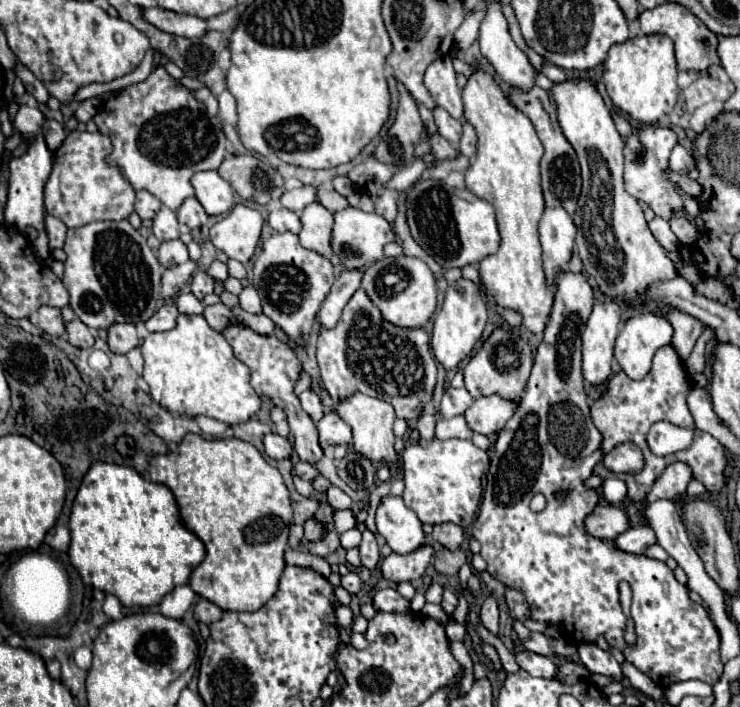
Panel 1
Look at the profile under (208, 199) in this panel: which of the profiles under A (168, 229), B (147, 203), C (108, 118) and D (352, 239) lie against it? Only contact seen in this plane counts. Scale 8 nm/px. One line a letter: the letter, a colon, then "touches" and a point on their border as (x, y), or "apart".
A: apart
B: apart
C: touches (195, 174)
D: apart

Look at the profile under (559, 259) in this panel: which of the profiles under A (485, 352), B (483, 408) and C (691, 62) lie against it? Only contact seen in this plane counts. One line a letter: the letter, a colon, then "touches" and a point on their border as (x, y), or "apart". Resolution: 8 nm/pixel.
A: apart
B: apart
C: apart

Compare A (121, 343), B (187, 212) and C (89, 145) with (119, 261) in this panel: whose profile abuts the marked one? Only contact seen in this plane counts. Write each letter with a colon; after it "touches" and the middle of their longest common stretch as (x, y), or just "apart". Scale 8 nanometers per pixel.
A: touches (122, 323)
B: apart
C: touches (97, 220)

